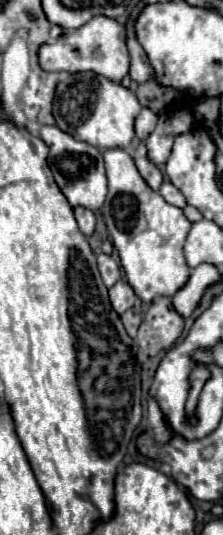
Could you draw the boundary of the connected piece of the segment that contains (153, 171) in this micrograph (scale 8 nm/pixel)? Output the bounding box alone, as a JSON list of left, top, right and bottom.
[135,142,163,190]

